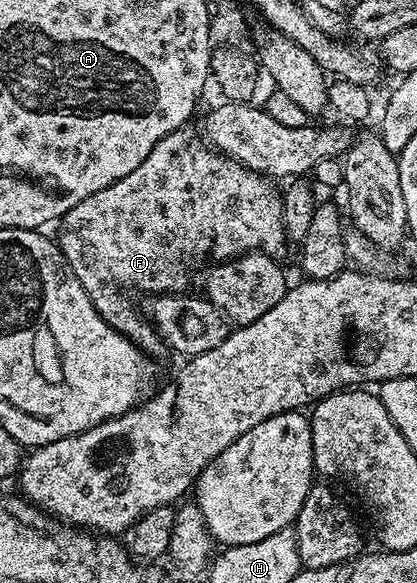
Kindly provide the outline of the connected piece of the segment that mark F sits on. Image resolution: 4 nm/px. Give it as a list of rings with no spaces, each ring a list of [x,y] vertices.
[[[183,127],[172,131],[168,135],[164,135],[164,139],[160,139],[160,143],[156,143],[156,147],[152,147],[152,151],[148,151],[148,159],[144,159],[144,163],[140,163],[140,167],[136,167],[136,171],[128,171],[128,175],[124,175],[124,179],[120,179],[116,183],[104,187],[104,191],[96,191],[96,195],[88,195],[88,199],[76,203],[76,207],[72,207],[72,211],[68,211],[60,218],[62,230],[59,231],[58,237],[56,236],[56,244],[62,250],[66,262],[72,267],[76,279],[80,279],[84,291],[88,291],[88,295],[92,299],[96,311],[117,333],[124,334],[133,345],[138,346],[147,355],[155,355],[154,353],[158,353],[161,349],[164,349],[164,342],[159,337],[158,330],[154,328],[153,324],[143,314],[142,318],[130,306],[130,301],[122,294],[122,289],[139,289],[142,293],[150,293],[149,295],[186,293],[190,285],[190,269],[196,268],[201,261],[207,260],[206,262],[209,262],[213,259],[215,262],[219,262],[241,257],[243,253],[253,253],[255,251],[266,253],[269,257],[277,258],[279,256],[278,253],[282,253],[288,248],[284,223],[282,222],[283,194],[280,192],[280,189],[274,186],[277,184],[262,173],[252,171],[248,167],[241,165],[238,161],[232,160],[231,157],[225,157],[218,150],[211,149],[209,145],[203,143],[201,140],[198,141],[194,141],[194,133],[190,130],[190,127]]]

